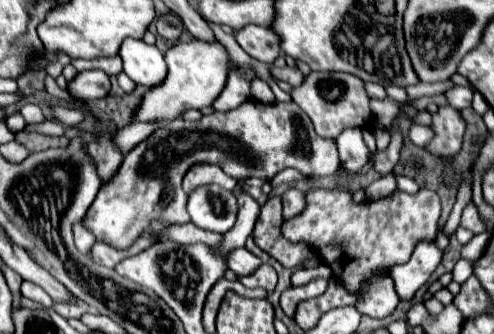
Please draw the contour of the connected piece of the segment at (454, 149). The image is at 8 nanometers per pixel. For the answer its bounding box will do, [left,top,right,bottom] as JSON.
[425,107,465,158]

